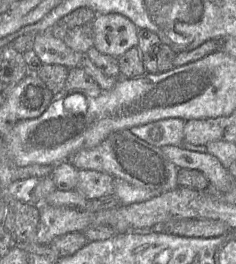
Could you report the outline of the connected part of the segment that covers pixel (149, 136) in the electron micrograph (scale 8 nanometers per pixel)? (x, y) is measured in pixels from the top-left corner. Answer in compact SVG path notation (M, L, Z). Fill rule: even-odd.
M166 118L129 129L134 135L145 142L163 147L166 145L182 145L184 140L185 120Z

